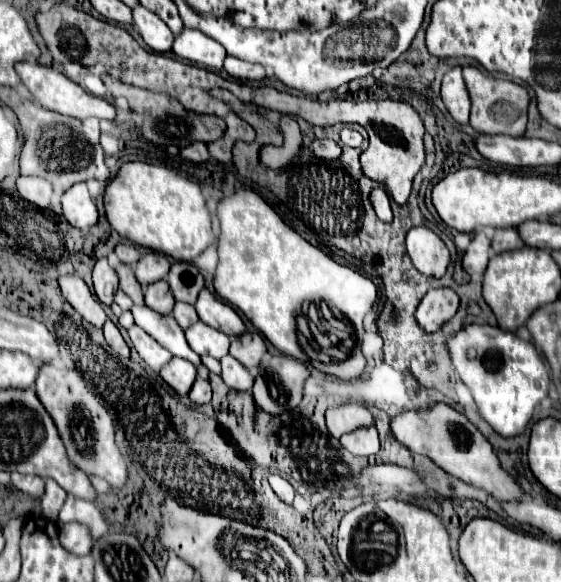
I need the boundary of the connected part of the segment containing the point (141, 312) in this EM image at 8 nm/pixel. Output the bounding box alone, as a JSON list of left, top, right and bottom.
[132,307,202,367]

